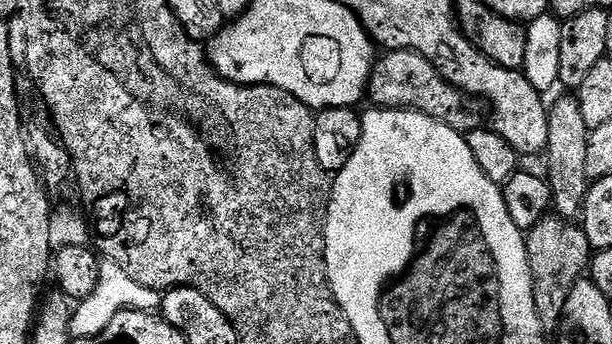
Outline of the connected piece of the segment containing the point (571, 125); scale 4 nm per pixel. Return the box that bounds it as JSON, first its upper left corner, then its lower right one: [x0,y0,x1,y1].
[543,94,590,221]

